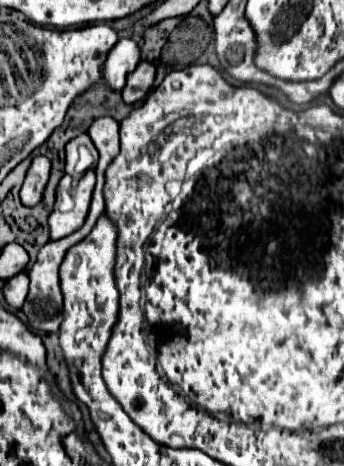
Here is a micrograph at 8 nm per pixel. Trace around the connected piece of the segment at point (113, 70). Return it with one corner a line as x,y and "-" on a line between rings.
121,38
107,54
101,74
111,92
121,92
127,74
139,64
139,48
133,38

